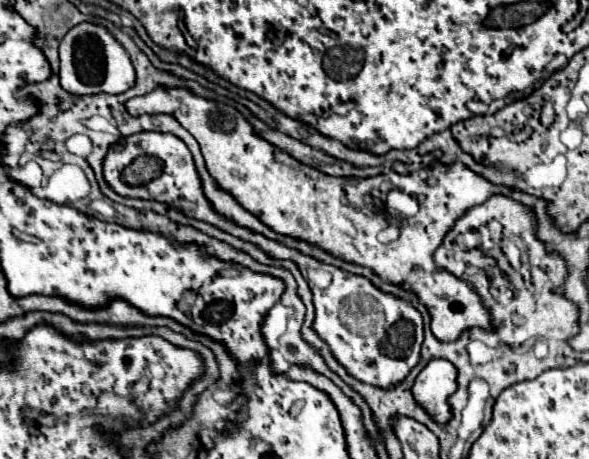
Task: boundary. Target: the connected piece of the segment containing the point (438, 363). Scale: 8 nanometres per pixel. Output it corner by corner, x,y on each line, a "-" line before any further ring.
433,359
425,367
411,389
419,407
437,423
445,425
453,417
449,397
457,391
457,369
445,364
444,359

